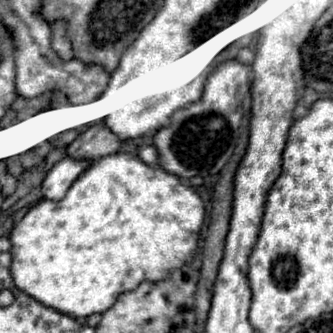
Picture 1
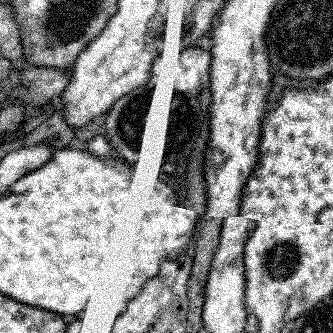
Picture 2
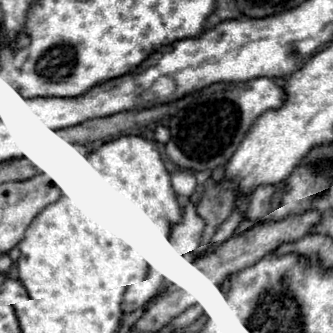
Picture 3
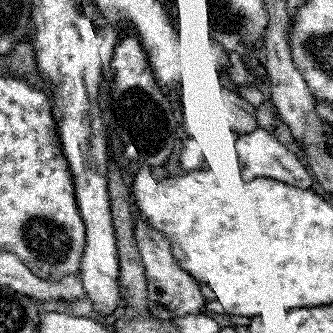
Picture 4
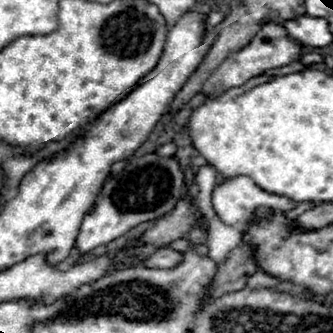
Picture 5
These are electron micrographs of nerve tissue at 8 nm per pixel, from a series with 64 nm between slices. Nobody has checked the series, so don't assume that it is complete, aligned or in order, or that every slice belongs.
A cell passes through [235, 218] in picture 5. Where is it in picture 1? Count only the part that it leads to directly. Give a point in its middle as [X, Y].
[55, 185]

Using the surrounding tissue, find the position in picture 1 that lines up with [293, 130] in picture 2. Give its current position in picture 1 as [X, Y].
[320, 138]

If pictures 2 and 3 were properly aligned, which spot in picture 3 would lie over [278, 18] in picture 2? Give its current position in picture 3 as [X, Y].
[285, 6]

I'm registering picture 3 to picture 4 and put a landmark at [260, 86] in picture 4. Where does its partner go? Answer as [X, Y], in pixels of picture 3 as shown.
[256, 209]

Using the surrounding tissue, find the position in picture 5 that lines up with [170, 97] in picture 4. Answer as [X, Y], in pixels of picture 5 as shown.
[157, 224]

